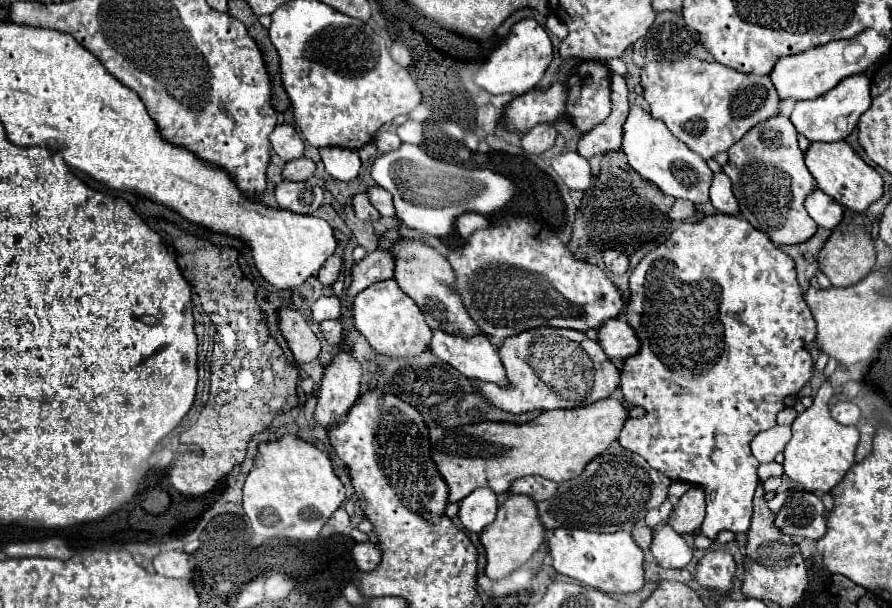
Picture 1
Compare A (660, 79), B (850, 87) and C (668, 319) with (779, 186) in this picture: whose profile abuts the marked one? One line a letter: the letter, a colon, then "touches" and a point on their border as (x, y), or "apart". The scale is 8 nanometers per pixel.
A: touches (752, 127)
B: touches (793, 125)
C: touches (758, 229)

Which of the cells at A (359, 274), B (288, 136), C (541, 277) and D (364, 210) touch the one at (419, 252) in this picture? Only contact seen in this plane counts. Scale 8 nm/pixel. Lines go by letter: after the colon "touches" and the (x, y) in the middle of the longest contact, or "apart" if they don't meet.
A: touches (394, 263)
B: apart
C: touches (462, 298)
D: apart

